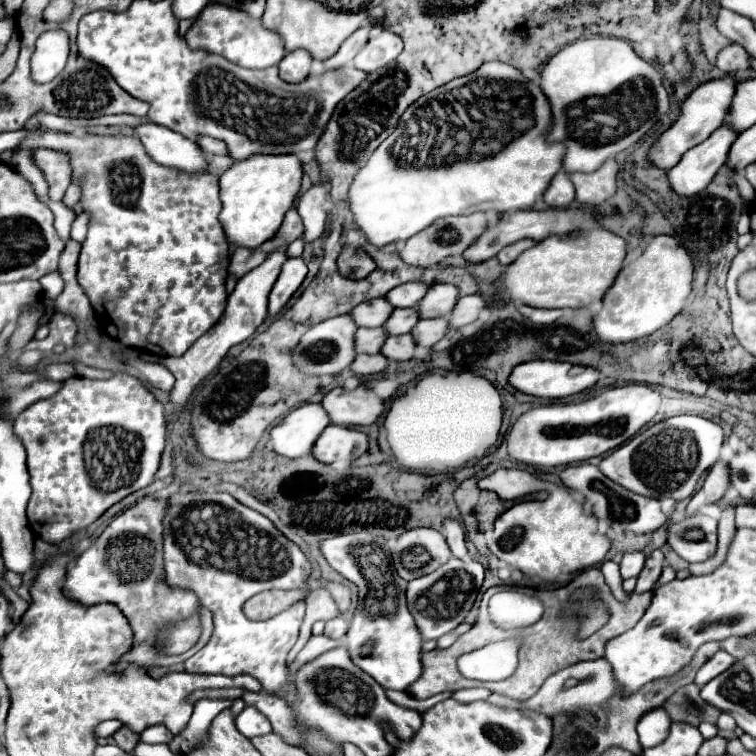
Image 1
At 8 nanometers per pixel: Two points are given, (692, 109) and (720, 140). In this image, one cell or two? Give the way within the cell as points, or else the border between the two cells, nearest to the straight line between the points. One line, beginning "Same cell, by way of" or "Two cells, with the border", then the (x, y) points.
Two cells, with the border (668, 170), (675, 167), (689, 149), (703, 143), (705, 139), (708, 139), (724, 124)

